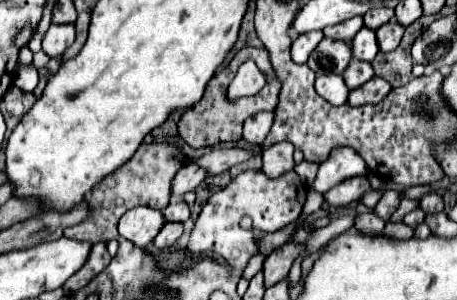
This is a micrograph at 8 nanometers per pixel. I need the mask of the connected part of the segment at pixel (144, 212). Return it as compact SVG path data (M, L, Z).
M135 207L127 211L119 221L119 235L145 249L161 231L165 219L159 209Z

